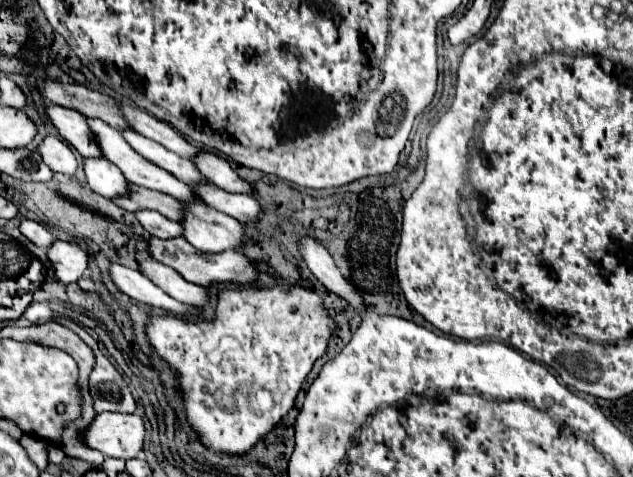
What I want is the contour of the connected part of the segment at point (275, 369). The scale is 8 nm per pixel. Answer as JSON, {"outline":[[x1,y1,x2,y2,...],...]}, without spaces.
{"outline":[[237,286,223,288,217,294,211,320,151,316,145,332,153,354,159,356,179,378,187,424,197,432,199,442,221,456,243,456,251,452,255,444,295,406,305,376,311,372,315,360,325,354,327,342,333,338,335,320,331,320,319,294,303,286]]}

